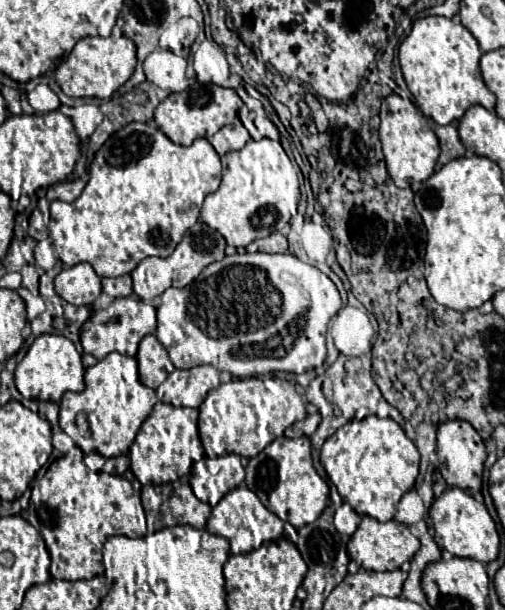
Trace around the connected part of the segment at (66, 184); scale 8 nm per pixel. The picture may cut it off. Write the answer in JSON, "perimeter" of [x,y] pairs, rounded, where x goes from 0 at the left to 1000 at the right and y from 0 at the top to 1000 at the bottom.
{"perimeter":[[[160,293],[125,297],[125,300],[113,300],[113,303],[101,303],[101,307],[97,307],[97,313],[93,313],[93,326],[97,326],[97,330],[117,326],[117,330],[133,330],[133,333],[141,333],[141,330],[149,330],[149,326],[160,320],[164,307],[168,307],[168,300],[164,300]]]}

